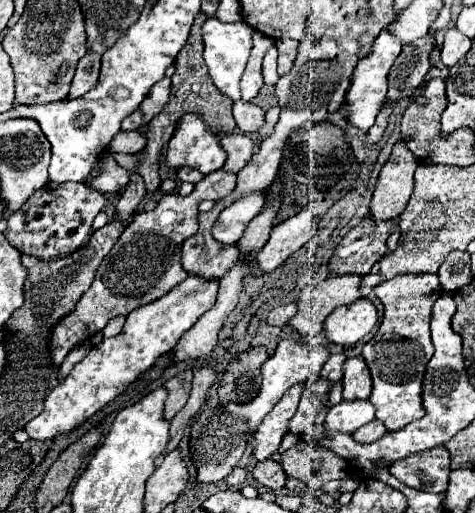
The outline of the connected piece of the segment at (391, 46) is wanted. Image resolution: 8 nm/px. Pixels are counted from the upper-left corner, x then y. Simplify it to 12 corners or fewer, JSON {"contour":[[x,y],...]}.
{"contour":[[383,32],[357,62],[345,118],[365,134],[383,106],[401,42]]}

